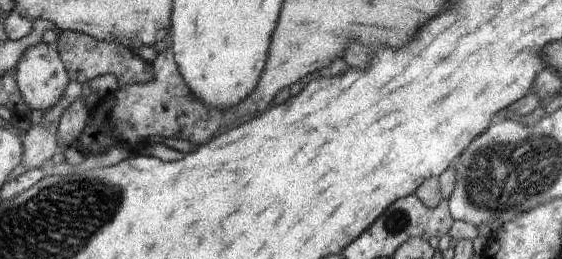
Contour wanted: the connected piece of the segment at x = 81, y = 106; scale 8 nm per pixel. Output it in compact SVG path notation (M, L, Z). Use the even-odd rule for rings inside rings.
M77 99L61 117L56 133L56 143L63 143L64 149L73 145L86 126L90 111L85 99Z

